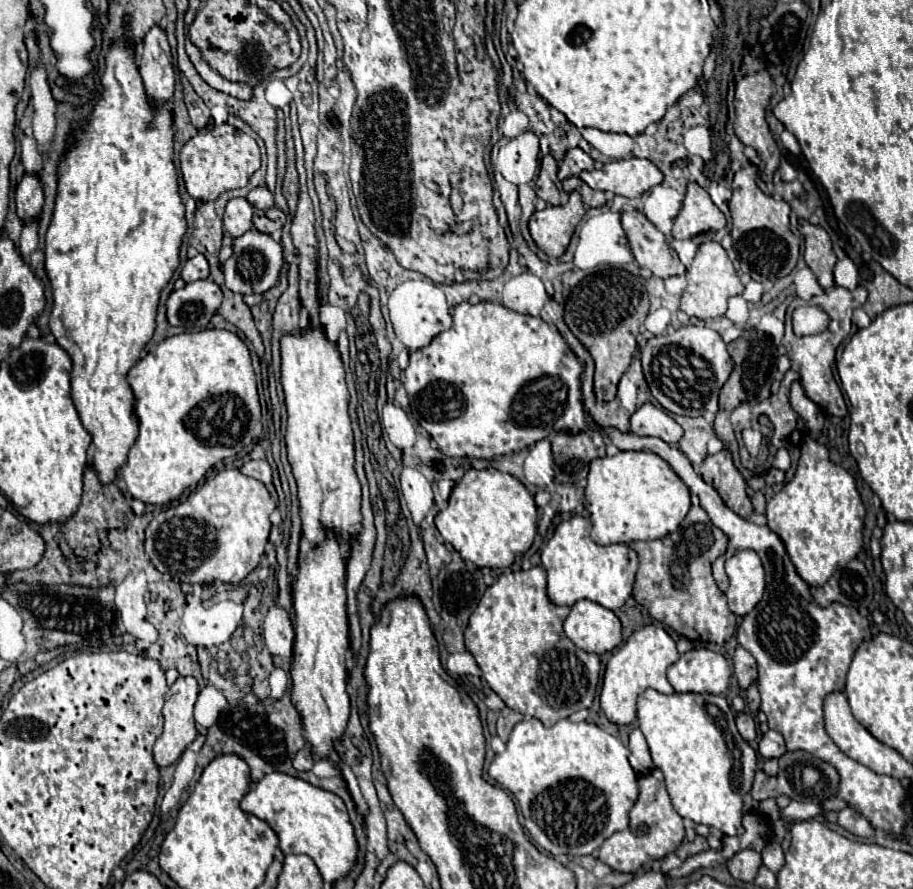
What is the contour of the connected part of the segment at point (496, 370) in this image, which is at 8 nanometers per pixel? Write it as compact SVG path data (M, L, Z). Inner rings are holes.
M461 302L455 312L453 312L453 326L445 332L441 332L439 336L433 338L433 342L421 350L411 352L411 360L409 366L405 370L405 380L403 380L403 388L407 390L407 396L411 400L411 418L425 428L431 438L437 442L439 450L445 456L451 458L485 458L491 460L495 456L503 456L503 454L511 454L511 452L519 452L531 444L535 444L537 440L547 438L553 430L583 430L589 428L585 422L585 408L583 408L583 400L581 400L581 362L575 354L571 354L569 346L565 344L565 340L561 338L561 334L557 332L557 328L549 326L547 322L543 322L541 318L533 318L533 316L525 316L519 312L513 312L501 304L493 304L493 302L479 302L479 304L469 304L469 302Z

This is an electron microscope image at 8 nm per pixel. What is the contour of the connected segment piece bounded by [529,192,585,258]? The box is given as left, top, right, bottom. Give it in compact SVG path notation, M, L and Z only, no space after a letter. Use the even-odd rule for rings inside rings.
M571 192L571 198L565 206L549 204L545 210L535 212L529 218L531 238L547 256L559 258L569 246L571 234L583 216L585 208L581 196L577 192Z

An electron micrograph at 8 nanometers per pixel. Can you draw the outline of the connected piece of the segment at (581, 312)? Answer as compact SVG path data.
M605 270L583 278L569 294L565 304L565 324L595 360L595 396L597 400L613 400L623 372L629 368L637 352L633 326L641 326L649 312L643 278L633 278L625 270Z

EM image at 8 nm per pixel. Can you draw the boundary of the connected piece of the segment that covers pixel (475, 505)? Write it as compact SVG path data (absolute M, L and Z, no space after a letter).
M469 468L465 476L455 484L449 498L449 506L437 514L435 524L443 540L451 544L465 562L473 562L479 568L485 568L485 566L507 568L513 564L517 554L525 554L533 544L533 538L537 534L537 506L533 502L531 492L515 476L499 470L489 472L489 470Z

